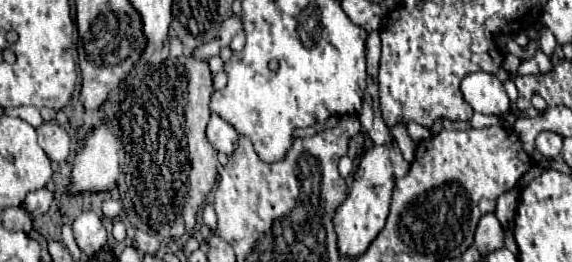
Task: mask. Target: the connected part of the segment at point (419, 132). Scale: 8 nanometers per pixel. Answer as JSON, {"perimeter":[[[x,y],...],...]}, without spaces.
{"perimeter":[[[415,122],[408,123],[407,130],[408,130],[409,136],[416,143],[432,137],[432,133],[430,129],[425,130],[423,126],[416,124]]]}

